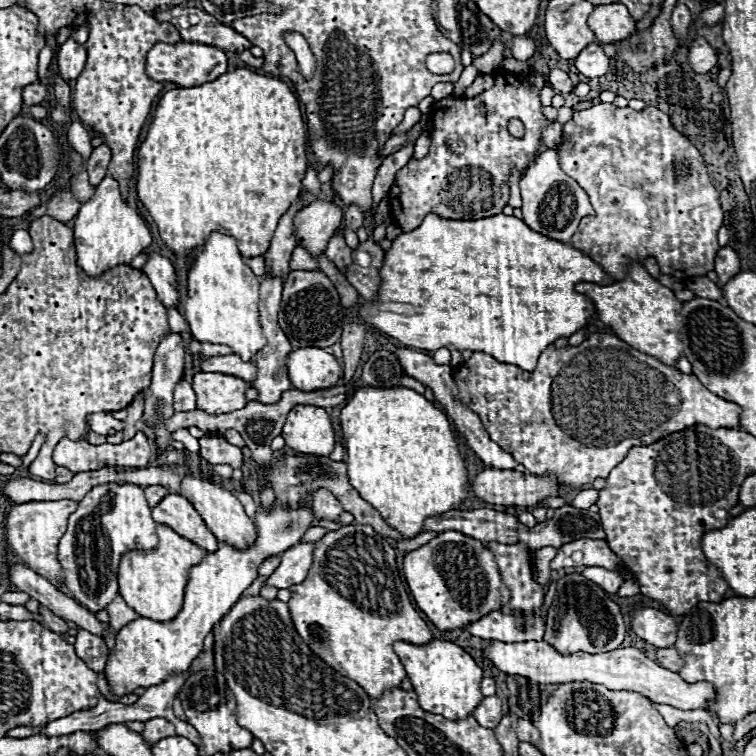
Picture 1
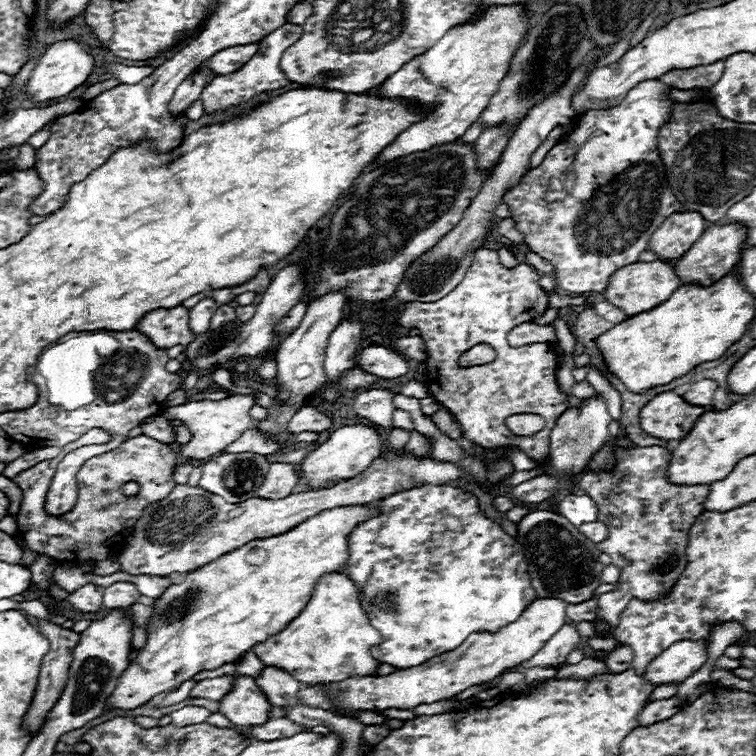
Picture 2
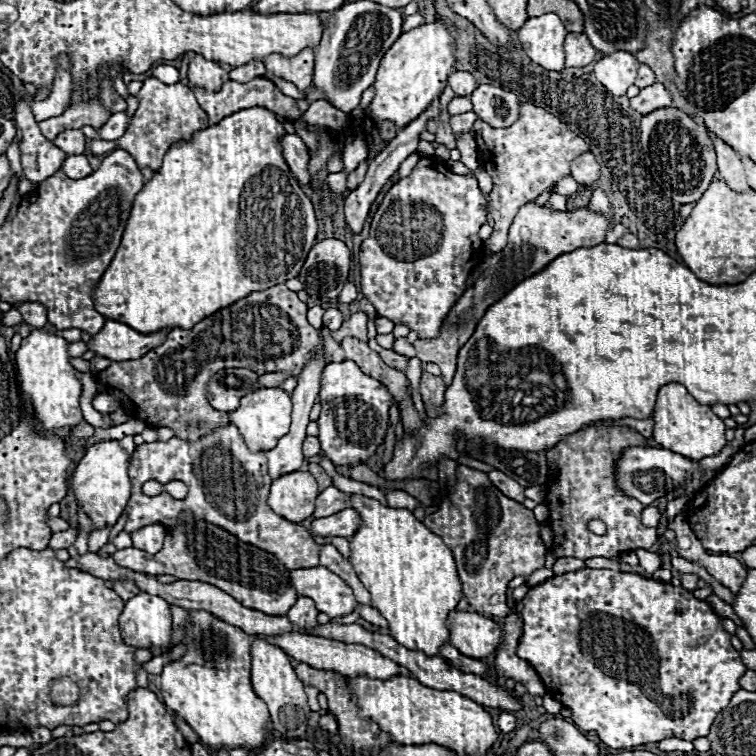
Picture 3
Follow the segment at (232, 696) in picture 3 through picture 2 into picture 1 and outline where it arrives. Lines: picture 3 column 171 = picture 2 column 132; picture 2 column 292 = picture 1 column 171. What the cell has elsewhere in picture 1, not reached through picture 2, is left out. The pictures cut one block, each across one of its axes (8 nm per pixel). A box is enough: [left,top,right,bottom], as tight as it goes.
[118,524,206,622]

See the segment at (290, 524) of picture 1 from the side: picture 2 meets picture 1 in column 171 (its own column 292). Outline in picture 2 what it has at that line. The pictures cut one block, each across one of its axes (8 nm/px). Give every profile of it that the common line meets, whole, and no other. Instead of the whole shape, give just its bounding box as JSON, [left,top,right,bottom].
[250,574,382,686]

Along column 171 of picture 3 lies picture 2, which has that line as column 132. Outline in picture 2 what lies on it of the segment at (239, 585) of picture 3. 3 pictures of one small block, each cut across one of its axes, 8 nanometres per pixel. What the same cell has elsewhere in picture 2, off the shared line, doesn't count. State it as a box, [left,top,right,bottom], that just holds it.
[118,458,466,576]

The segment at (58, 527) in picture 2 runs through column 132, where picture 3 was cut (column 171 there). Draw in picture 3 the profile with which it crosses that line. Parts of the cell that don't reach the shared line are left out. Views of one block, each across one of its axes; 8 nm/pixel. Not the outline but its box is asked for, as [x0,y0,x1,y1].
[126,424,322,570]

